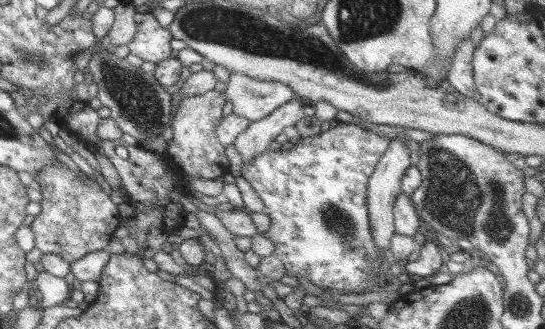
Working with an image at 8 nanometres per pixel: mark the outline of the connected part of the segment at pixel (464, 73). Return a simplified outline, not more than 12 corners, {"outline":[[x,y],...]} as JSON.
{"outline":[[460,40],[454,48],[446,81],[464,97],[475,97],[474,43]]}

